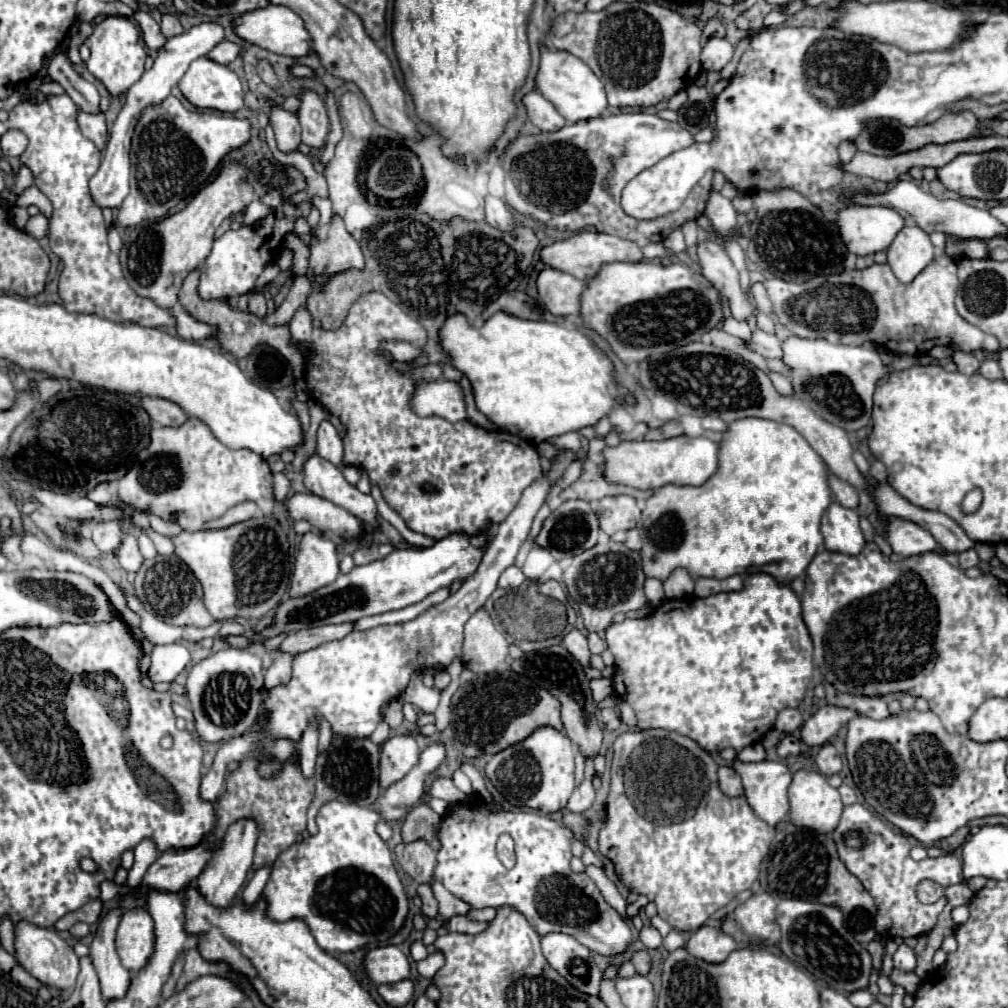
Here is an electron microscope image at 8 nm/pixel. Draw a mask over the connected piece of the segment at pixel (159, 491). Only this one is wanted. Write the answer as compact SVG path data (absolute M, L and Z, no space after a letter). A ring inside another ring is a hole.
M189 418L179 428L153 428L151 430L151 444L137 454L137 464L119 480L119 498L137 510L149 510L163 520L171 520L171 512L177 512L175 522L189 532L201 530L203 522L223 516L229 508L241 504L241 502L255 502L263 510L263 514L271 514L275 506L273 498L273 480L271 480L269 464L263 456L241 448L231 450L221 440L215 440L211 428L203 424L201 420Z

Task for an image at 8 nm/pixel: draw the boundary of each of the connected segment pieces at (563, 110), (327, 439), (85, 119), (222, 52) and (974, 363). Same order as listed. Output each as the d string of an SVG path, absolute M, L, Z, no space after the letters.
M541 46L541 66L535 82L537 82L537 90L559 110L559 114L569 124L575 124L579 120L599 118L609 108L603 82L593 74L593 70L583 60L579 60L569 52L547 50L547 46Z
M323 420L317 432L317 454L335 466L343 462L343 442L329 420Z
M104 100L102 106L99 106L99 112L97 114L89 114L89 112L83 112L79 110L79 116L77 116L77 122L79 122L79 128L83 132L83 136L87 136L91 142L95 142L99 148L103 148L107 144L107 124L105 124L105 110L108 109L110 100Z
M225 40L225 42L221 42L219 46L215 46L207 56L209 56L211 60L219 62L219 64L229 64L229 62L233 62L237 56L241 56L241 46Z
M955 352L955 354L953 354L953 360L955 360L955 364L959 366L959 372L965 374L965 376L977 374L977 370L979 370L979 366L981 366L979 358L975 358L973 354L967 354L967 352Z

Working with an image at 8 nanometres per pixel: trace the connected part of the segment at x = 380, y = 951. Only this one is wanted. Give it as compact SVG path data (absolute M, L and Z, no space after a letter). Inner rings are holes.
M397 946L375 948L365 958L367 974L375 984L393 984L411 978L409 958Z

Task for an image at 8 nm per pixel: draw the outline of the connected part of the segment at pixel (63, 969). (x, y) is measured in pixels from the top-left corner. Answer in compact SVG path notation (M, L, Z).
M19 922L15 926L15 950L17 962L51 990L69 990L75 986L75 980L79 976L79 958L75 956L73 948L57 934L57 930L39 928L29 922Z

